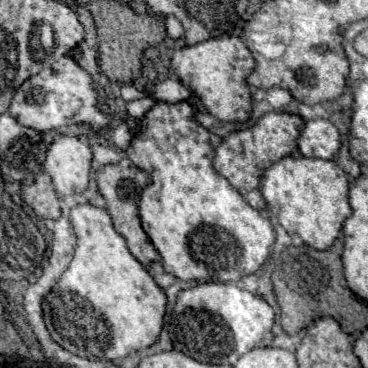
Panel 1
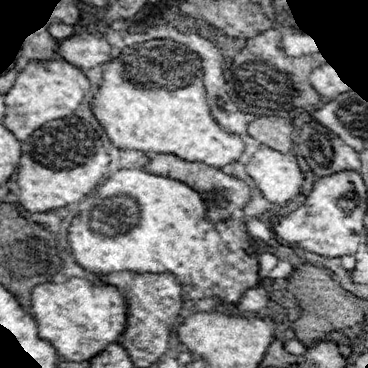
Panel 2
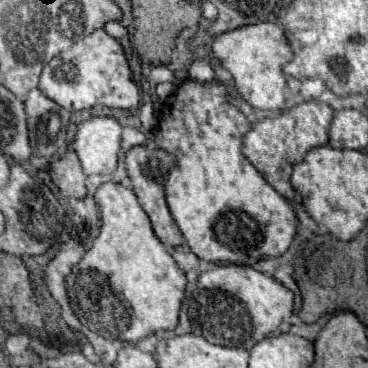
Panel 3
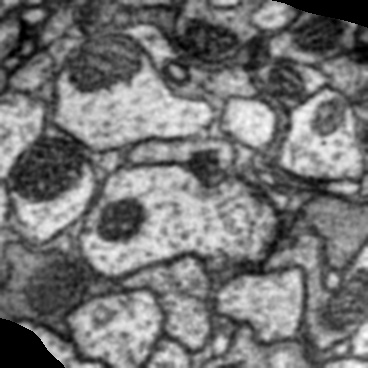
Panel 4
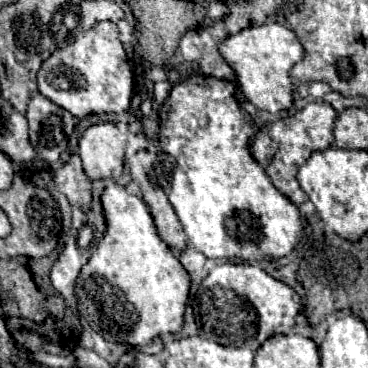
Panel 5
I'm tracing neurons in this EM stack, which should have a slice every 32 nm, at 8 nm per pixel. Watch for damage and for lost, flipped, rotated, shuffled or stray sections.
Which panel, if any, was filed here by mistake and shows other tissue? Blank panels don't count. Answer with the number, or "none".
none

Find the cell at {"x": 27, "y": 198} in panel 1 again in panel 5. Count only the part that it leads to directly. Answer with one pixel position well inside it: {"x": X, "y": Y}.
{"x": 71, "y": 178}

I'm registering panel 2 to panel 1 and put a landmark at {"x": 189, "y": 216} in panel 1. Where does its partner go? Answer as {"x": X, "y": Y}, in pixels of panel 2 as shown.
{"x": 155, "y": 220}

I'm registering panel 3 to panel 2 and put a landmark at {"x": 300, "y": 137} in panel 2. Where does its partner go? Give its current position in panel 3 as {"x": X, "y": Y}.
{"x": 52, "y": 150}

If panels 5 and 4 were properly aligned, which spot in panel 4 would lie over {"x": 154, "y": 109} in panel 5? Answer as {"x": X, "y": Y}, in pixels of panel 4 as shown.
{"x": 265, "y": 185}

